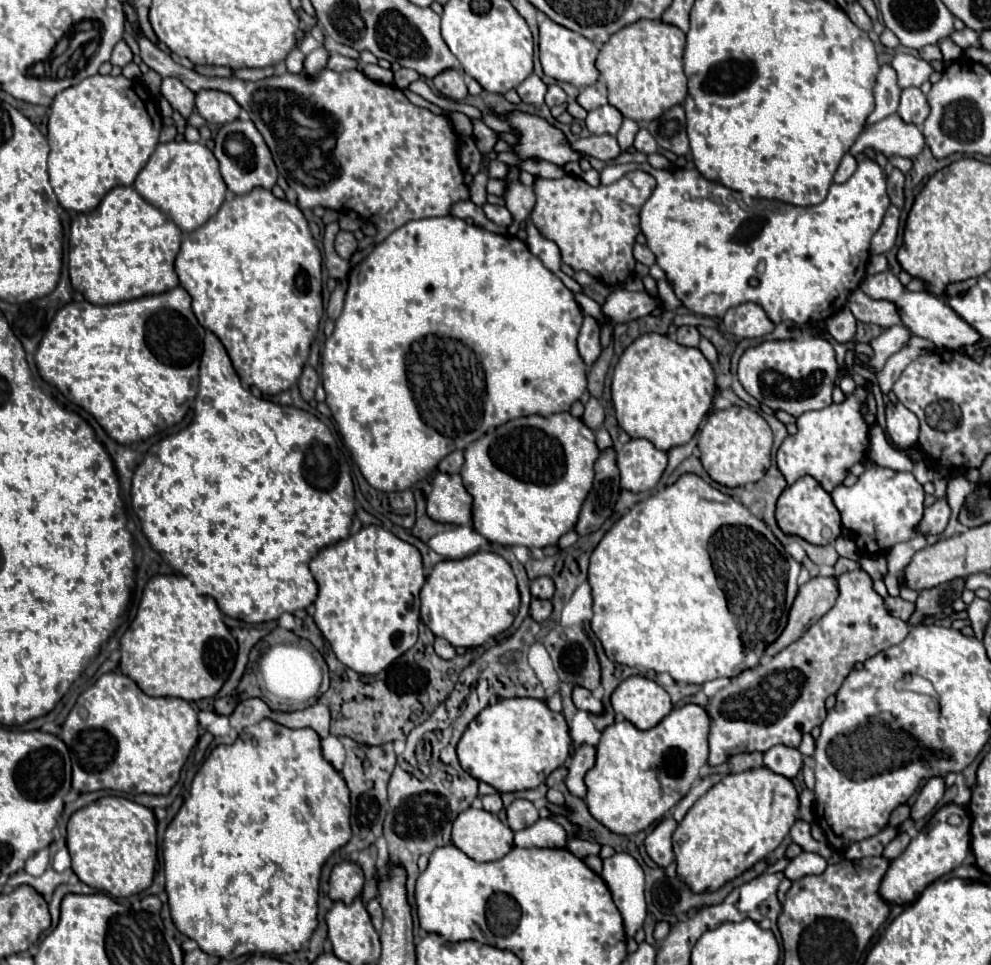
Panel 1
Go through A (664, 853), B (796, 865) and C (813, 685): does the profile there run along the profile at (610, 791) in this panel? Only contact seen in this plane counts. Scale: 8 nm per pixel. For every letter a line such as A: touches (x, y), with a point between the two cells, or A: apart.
A: touches (662, 817)
B: apart
C: touches (708, 732)

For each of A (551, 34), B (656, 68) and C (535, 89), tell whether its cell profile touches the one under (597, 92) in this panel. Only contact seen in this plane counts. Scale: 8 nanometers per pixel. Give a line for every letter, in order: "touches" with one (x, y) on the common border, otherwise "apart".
A: touches (590, 83)
B: touches (606, 88)
C: apart

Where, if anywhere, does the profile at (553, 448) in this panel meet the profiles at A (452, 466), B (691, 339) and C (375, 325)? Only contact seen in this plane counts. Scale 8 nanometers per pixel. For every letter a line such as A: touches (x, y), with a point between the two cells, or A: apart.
A: touches (463, 462)
B: apart
C: touches (514, 419)

